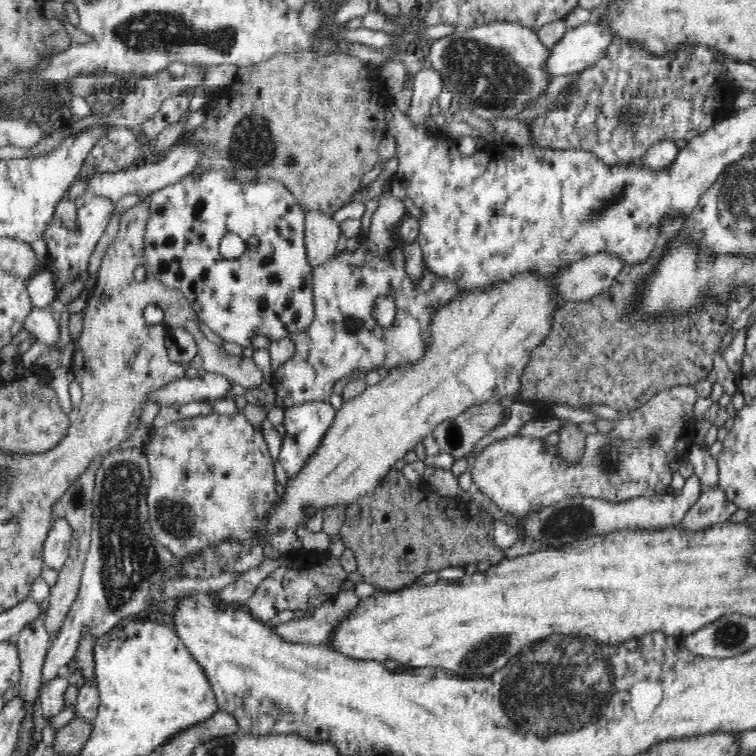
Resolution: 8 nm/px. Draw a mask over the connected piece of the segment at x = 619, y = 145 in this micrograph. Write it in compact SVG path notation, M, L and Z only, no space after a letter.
M618 38L608 47L606 58L582 70L578 80L567 89L572 98L568 106L554 106L553 110L534 119L532 136L540 148L589 151L610 166L630 164L632 160L644 157L650 146L659 141L688 142L730 115L728 106L722 110L720 102L714 99L716 86L722 86L724 82L726 79L715 56L704 44L686 41L673 51L658 55L650 51L644 41Z

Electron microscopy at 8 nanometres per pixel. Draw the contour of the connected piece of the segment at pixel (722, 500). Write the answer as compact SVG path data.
M719 486L716 488L704 488L696 504L682 518L682 528L701 529L718 523L725 523L738 505L728 499L726 492Z

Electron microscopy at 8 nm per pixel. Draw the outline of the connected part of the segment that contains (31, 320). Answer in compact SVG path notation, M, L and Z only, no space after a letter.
M32 308L24 322L24 330L52 348L60 346L60 342L62 342L56 314L52 313L49 308Z

